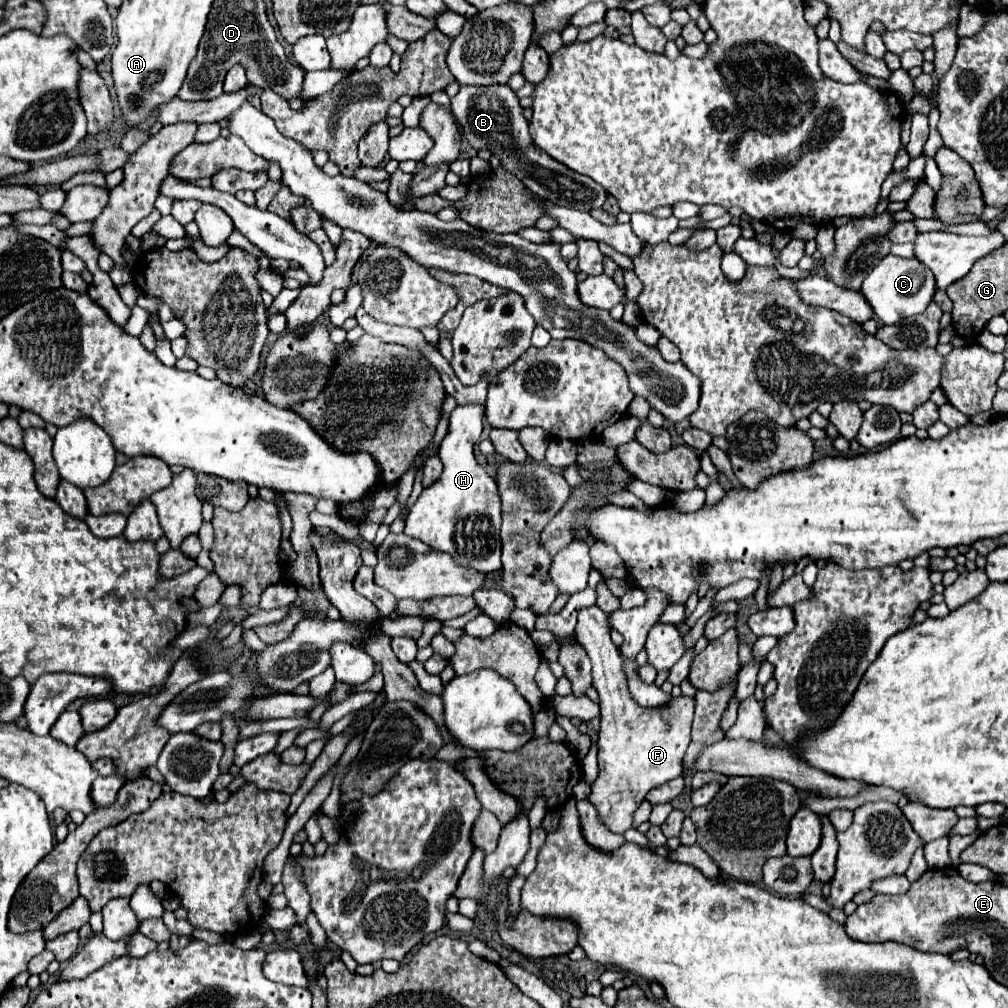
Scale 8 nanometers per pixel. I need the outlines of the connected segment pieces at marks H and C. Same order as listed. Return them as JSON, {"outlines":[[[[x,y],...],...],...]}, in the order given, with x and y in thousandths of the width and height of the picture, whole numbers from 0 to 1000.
{"outlines":[[[[461,401],[449,407],[445,429],[436,442],[439,470],[430,482],[422,484],[406,504],[402,530],[422,538],[434,548],[447,550],[449,556],[459,562],[469,562],[475,567],[489,569],[497,565],[497,496],[491,476],[469,452],[469,442],[479,427],[479,411],[481,403],[475,401]]],[[[886,252],[878,254],[866,266],[866,270],[858,276],[858,280],[854,284],[854,292],[866,306],[870,317],[880,323],[884,323],[896,315],[914,312],[920,306],[920,302],[924,300],[926,290],[928,290],[928,276],[920,264],[916,264],[910,256],[900,258],[900,256],[892,256]]]]}

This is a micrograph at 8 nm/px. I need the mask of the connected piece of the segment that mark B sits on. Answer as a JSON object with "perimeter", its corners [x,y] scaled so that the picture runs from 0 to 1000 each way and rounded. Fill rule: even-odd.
{"perimeter":[[[457,85],[453,95],[447,97],[447,107],[463,135],[463,141],[473,149],[483,147],[491,153],[505,171],[513,173],[521,185],[529,188],[529,192],[545,200],[553,200],[553,204],[580,210],[598,204],[602,190],[590,179],[564,169],[529,143],[515,97],[505,85]]]}

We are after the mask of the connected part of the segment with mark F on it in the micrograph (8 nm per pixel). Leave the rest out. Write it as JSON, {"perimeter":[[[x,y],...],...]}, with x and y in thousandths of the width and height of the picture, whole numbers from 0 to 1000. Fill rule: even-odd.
{"perimeter":[[[590,601],[590,605],[574,605],[574,617],[572,617],[572,637],[582,645],[586,659],[588,659],[588,681],[594,687],[596,692],[596,720],[592,728],[592,754],[594,754],[594,768],[592,774],[586,778],[586,788],[584,796],[592,802],[592,808],[596,815],[612,827],[618,827],[620,823],[628,821],[628,808],[634,802],[634,798],[640,794],[642,786],[676,770],[678,760],[676,754],[680,750],[680,744],[684,740],[684,726],[686,726],[686,716],[688,716],[688,704],[689,704],[689,694],[684,690],[668,692],[664,700],[660,702],[636,702],[634,698],[628,696],[622,679],[618,677],[618,665],[616,665],[616,649],[614,643],[606,637],[604,633],[604,611]]]}

